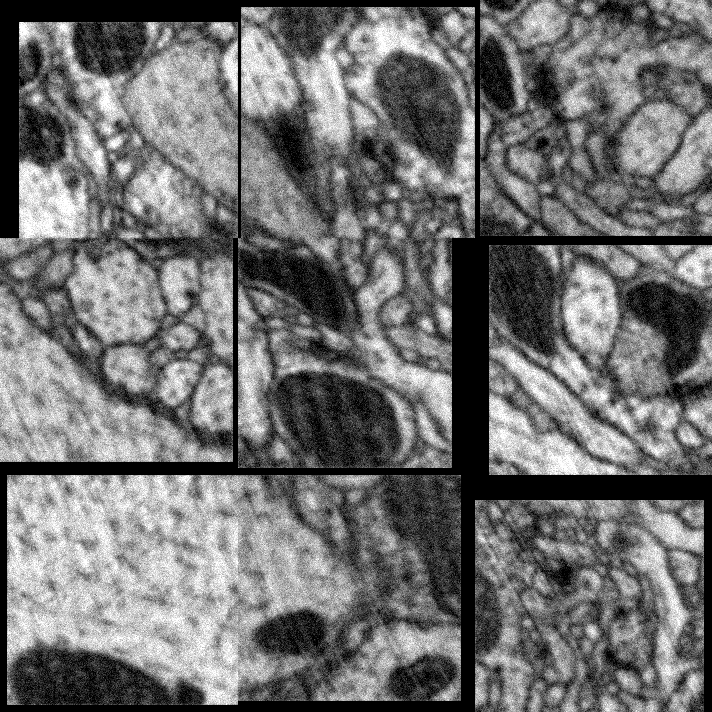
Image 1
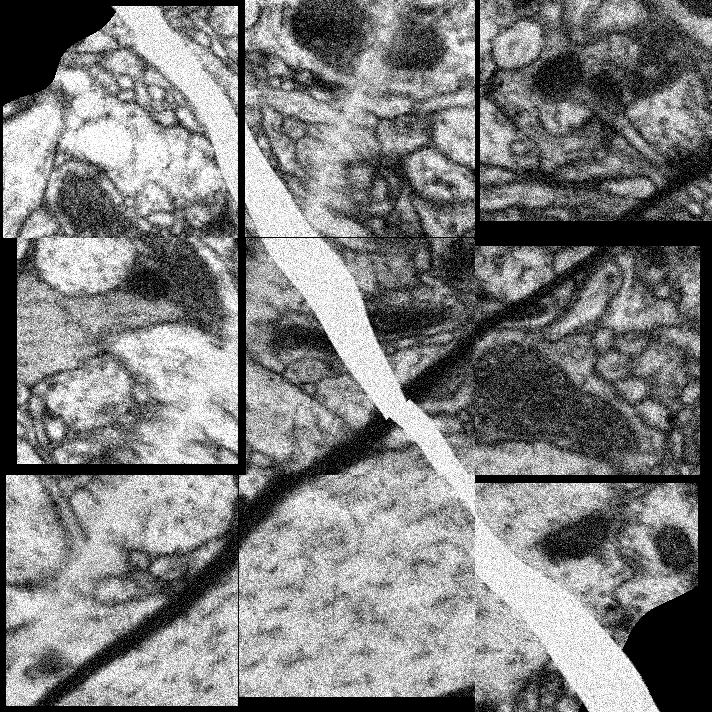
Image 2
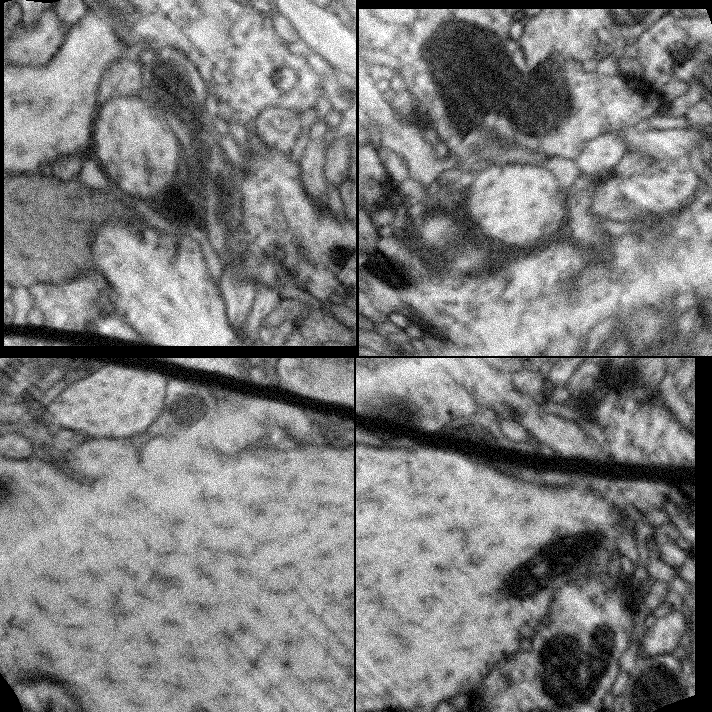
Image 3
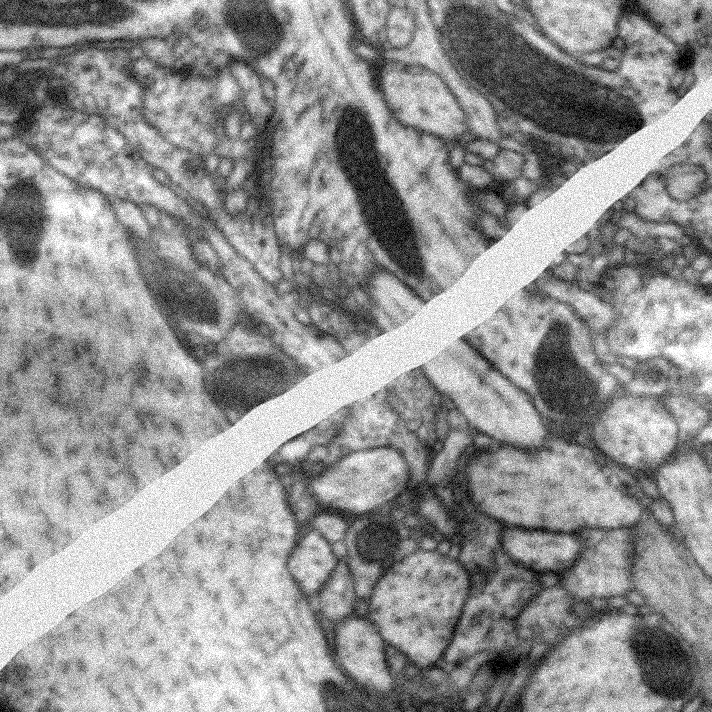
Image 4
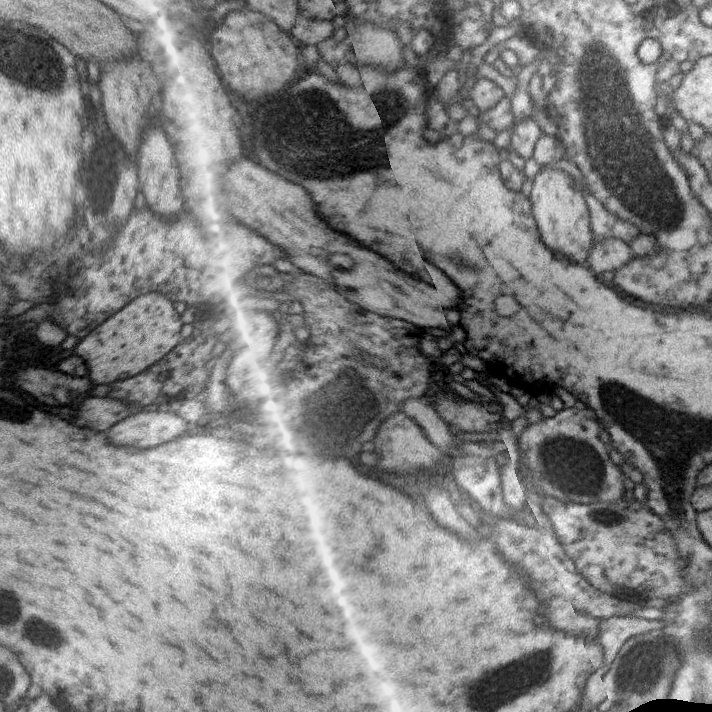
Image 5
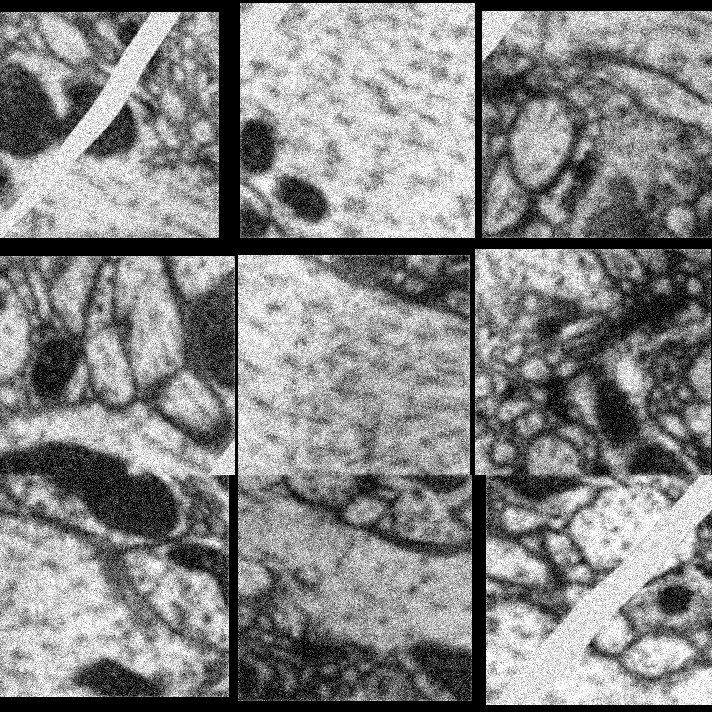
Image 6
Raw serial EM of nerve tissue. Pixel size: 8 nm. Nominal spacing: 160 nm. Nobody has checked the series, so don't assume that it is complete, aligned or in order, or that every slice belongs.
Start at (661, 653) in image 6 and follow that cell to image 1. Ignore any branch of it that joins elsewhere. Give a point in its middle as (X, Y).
(177, 381)

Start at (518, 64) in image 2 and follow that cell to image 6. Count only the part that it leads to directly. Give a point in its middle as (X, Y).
(366, 512)

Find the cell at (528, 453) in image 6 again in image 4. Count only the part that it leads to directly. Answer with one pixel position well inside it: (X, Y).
(419, 97)

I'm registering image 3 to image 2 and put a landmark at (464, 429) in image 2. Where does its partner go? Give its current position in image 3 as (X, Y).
(433, 456)

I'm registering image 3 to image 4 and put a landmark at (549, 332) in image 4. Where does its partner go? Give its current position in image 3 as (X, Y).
(262, 166)

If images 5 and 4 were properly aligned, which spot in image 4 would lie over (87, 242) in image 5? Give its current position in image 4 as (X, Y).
(540, 646)

